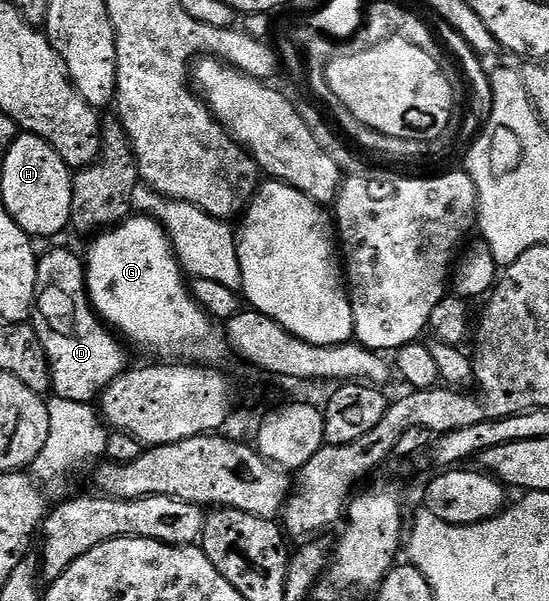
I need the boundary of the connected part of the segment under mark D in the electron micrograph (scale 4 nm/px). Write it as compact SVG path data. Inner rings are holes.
M49 251L38 258L37 294L31 312L31 326L38 343L41 344L41 354L44 355L47 364L47 378L51 384L52 394L56 398L92 404L104 388L130 366L131 362L125 356L126 344L110 330L89 302L82 260L77 260L69 251Z

